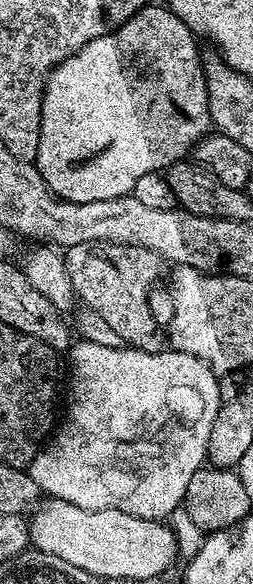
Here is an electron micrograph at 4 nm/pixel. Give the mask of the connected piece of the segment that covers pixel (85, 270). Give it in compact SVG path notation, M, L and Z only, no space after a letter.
M83 241L67 246L63 254L65 267L70 273L75 287L75 296L84 299L83 304L93 309L110 327L114 327L117 338L134 349L145 349L158 353L162 348L160 333L156 330L156 317L152 314L152 305L148 302L148 288L156 277L157 254L141 245L126 245L123 241Z

